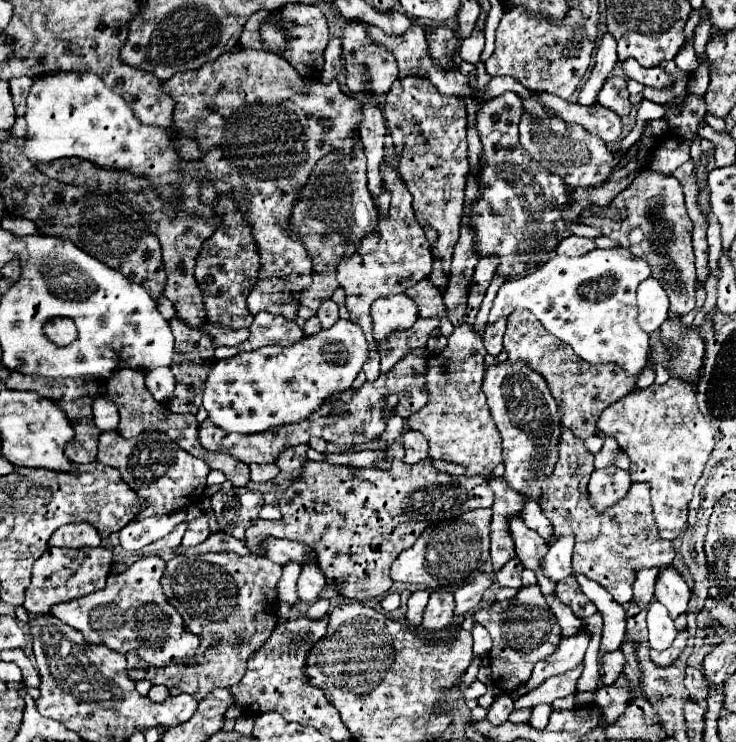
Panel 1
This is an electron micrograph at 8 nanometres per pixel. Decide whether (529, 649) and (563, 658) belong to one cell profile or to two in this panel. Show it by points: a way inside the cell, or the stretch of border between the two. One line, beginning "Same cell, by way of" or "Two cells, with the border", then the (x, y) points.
Two cells, with the border (508, 693), (514, 692), (519, 686), (522, 686), (529, 680), (533, 668), (539, 660), (557, 651), (562, 637)

